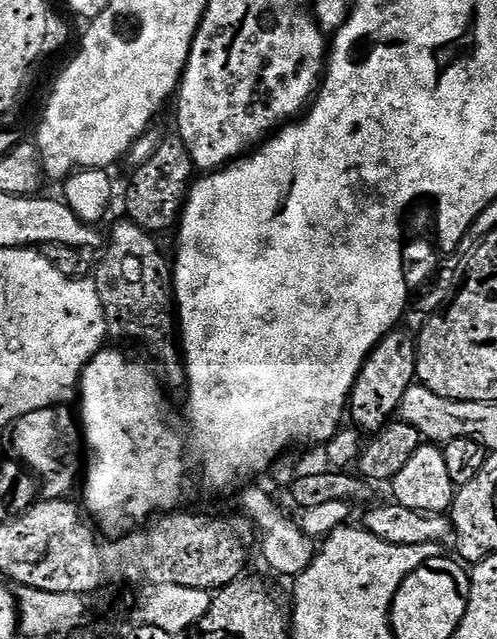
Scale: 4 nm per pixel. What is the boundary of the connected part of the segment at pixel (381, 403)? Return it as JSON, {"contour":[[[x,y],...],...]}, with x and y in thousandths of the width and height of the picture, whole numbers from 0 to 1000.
{"contour":[[[791,516],[781,520],[759,535],[753,549],[740,556],[740,563],[728,573],[728,579],[720,585],[716,603],[708,607],[704,621],[704,651],[708,645],[708,657],[718,664],[714,668],[722,671],[726,678],[740,676],[738,679],[755,679],[763,676],[765,671],[775,670],[791,653],[803,646],[809,623],[817,617],[817,610],[829,606],[835,595],[837,532],[813,516]]]}

